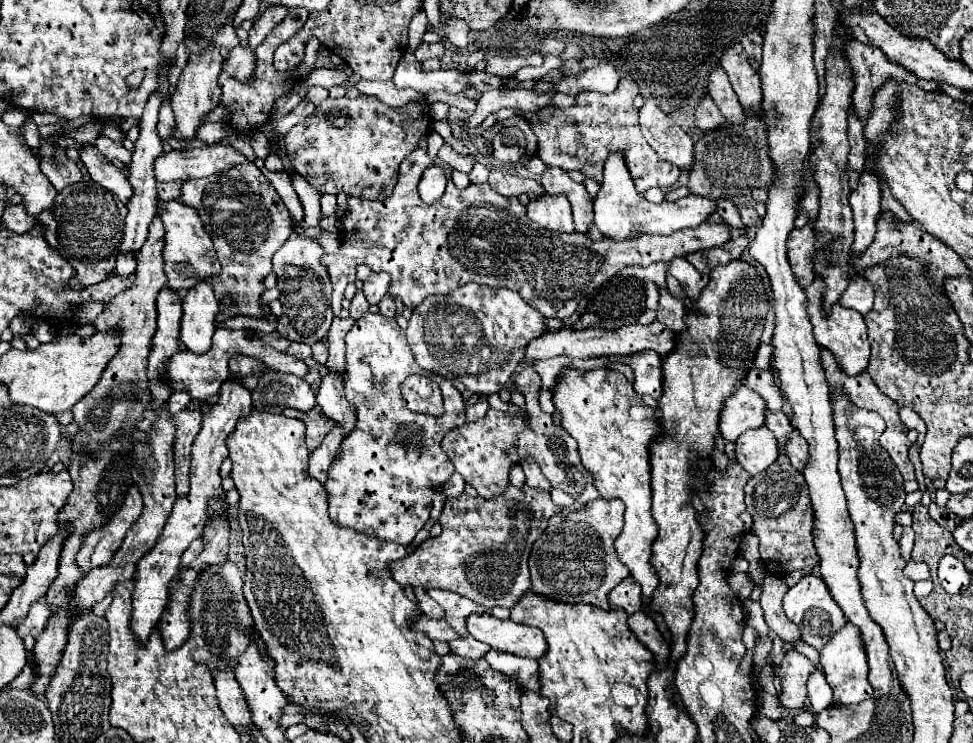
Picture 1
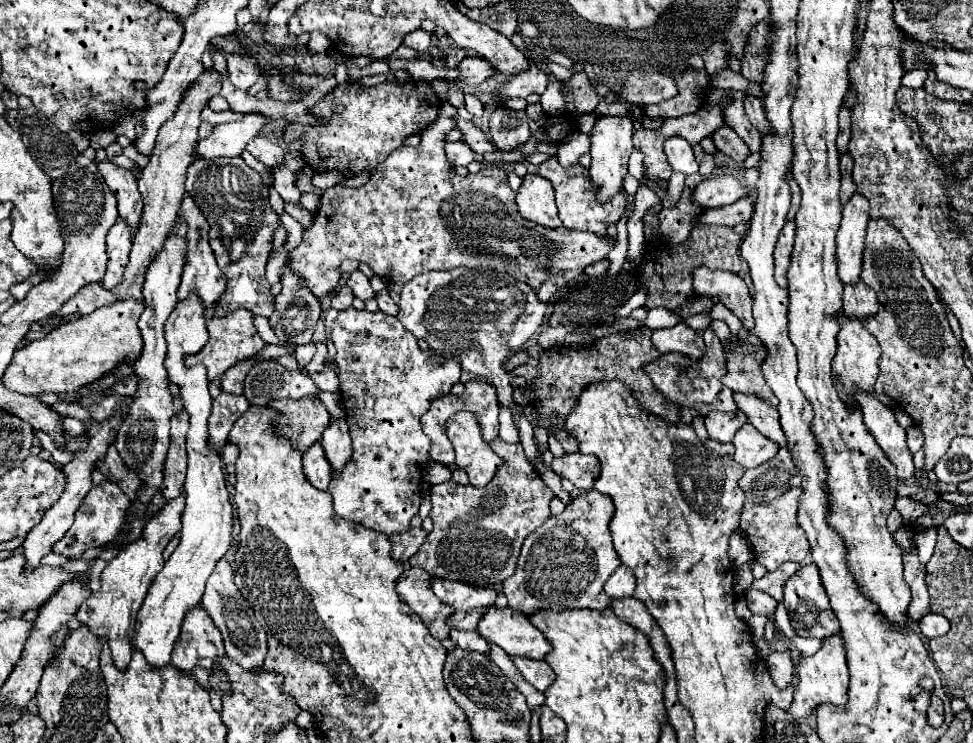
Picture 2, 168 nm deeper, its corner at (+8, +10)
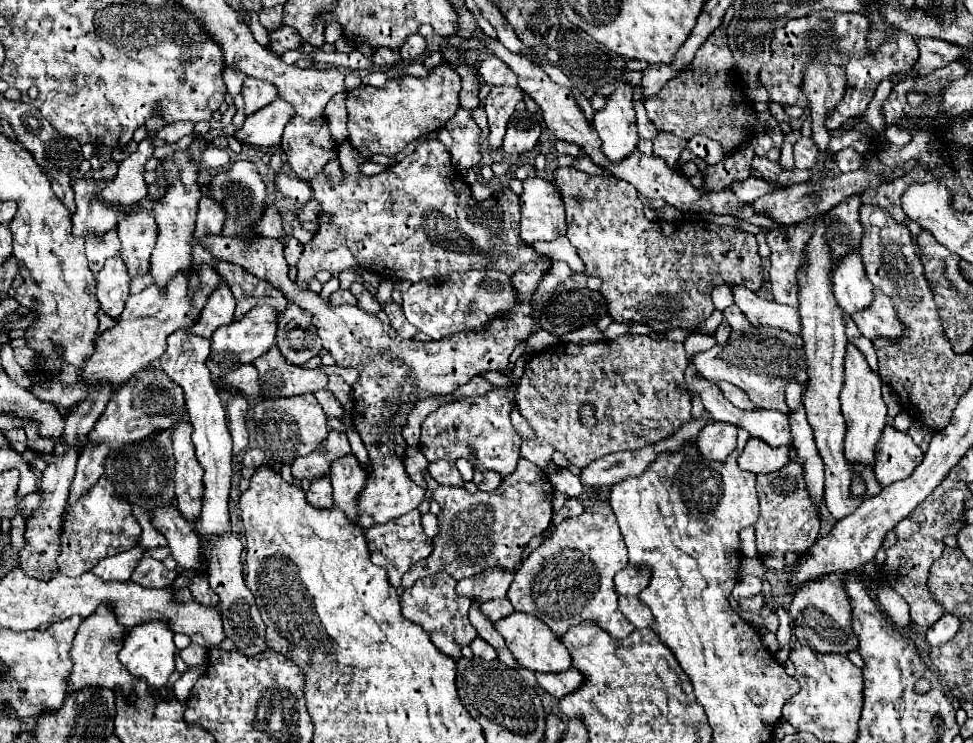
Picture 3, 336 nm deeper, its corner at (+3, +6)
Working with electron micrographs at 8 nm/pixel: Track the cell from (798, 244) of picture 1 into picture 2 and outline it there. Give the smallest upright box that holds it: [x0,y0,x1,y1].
[774,221,794,287]

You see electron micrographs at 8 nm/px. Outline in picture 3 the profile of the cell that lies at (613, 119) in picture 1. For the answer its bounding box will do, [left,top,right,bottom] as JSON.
[653,133,685,167]

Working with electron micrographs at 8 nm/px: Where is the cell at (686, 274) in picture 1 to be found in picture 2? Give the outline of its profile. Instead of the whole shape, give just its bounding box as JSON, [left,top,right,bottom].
[692,265,752,331]

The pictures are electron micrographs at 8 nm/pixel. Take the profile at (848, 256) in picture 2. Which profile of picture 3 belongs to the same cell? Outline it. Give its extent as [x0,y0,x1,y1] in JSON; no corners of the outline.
[833,253,873,315]

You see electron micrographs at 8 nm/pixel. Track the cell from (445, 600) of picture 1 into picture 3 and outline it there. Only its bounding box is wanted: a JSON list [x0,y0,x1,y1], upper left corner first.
[457,569,515,601]

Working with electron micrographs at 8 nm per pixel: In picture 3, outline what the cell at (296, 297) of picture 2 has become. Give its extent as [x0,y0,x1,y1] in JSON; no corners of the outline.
[277,305,323,365]

